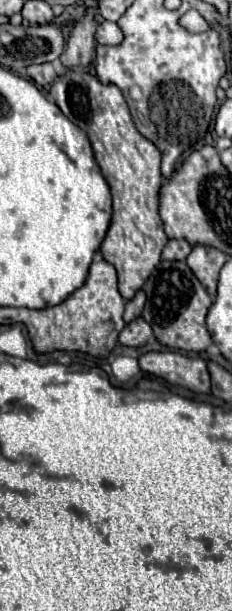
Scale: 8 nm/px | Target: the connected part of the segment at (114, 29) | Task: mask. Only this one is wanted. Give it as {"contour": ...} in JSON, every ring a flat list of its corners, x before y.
{"contour":[[104,21,96,27,96,41,100,45,120,45,124,39,120,27,112,21]]}

